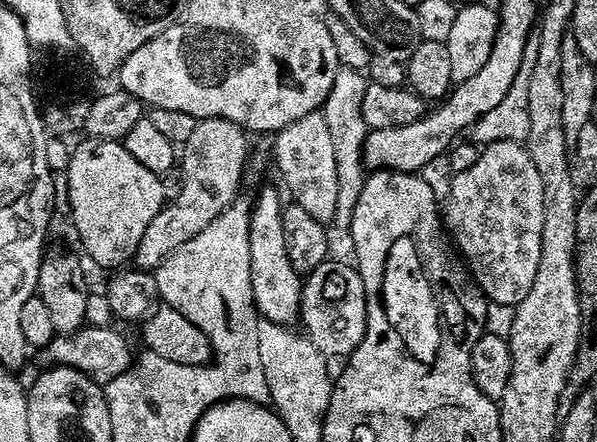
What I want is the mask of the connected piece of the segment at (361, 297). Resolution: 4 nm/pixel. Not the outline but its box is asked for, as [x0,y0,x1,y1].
[302,259,368,359]

